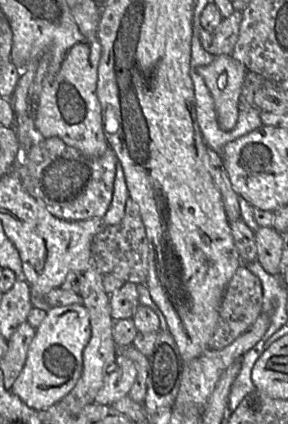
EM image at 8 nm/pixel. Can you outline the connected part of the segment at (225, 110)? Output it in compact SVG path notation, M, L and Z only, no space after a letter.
M220 55L209 65L199 66L197 72L213 97L219 126L225 131L234 129L247 68L231 55Z

